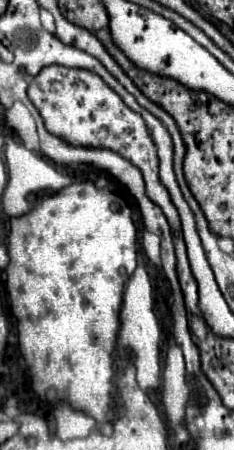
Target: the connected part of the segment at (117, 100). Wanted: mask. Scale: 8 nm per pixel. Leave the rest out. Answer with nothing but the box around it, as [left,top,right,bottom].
[28,66,200,316]

